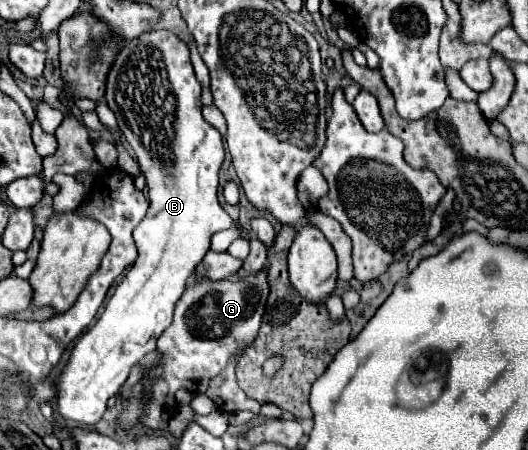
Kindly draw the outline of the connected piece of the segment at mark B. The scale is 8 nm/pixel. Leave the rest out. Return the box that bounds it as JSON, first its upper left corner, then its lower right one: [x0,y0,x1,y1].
[56,31,250,425]

